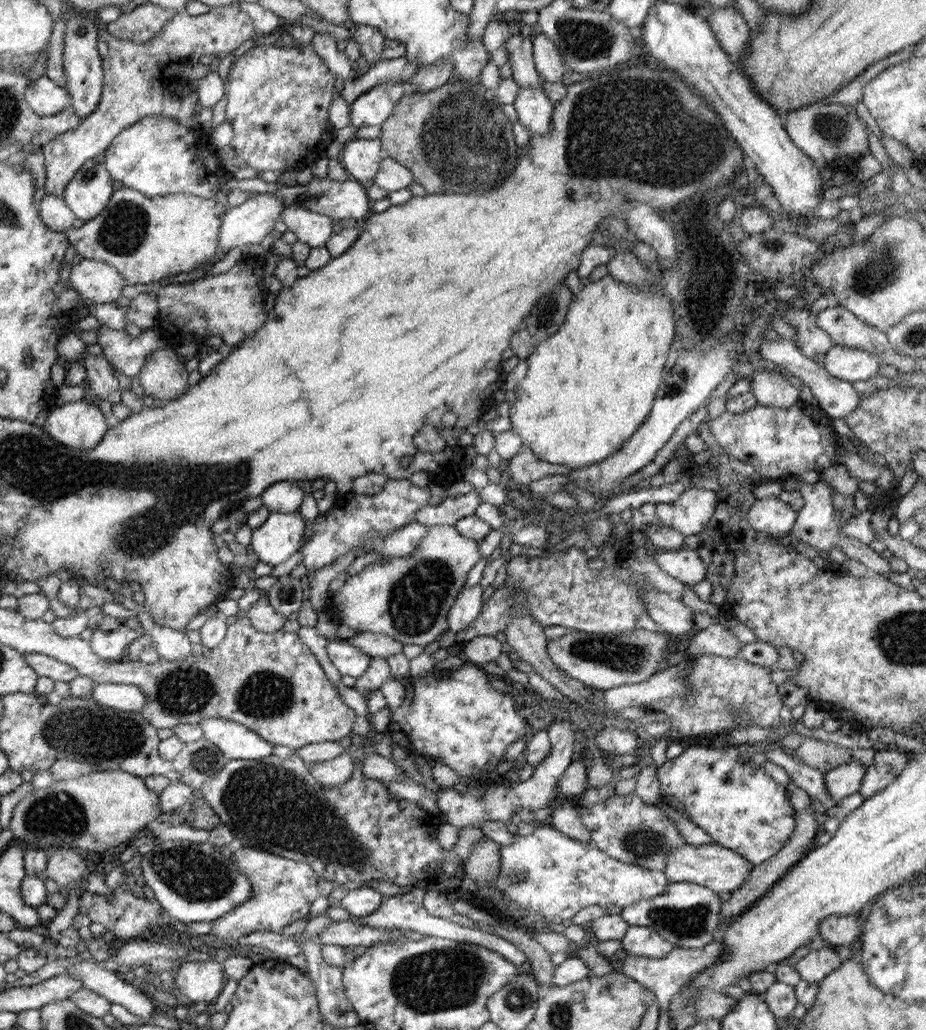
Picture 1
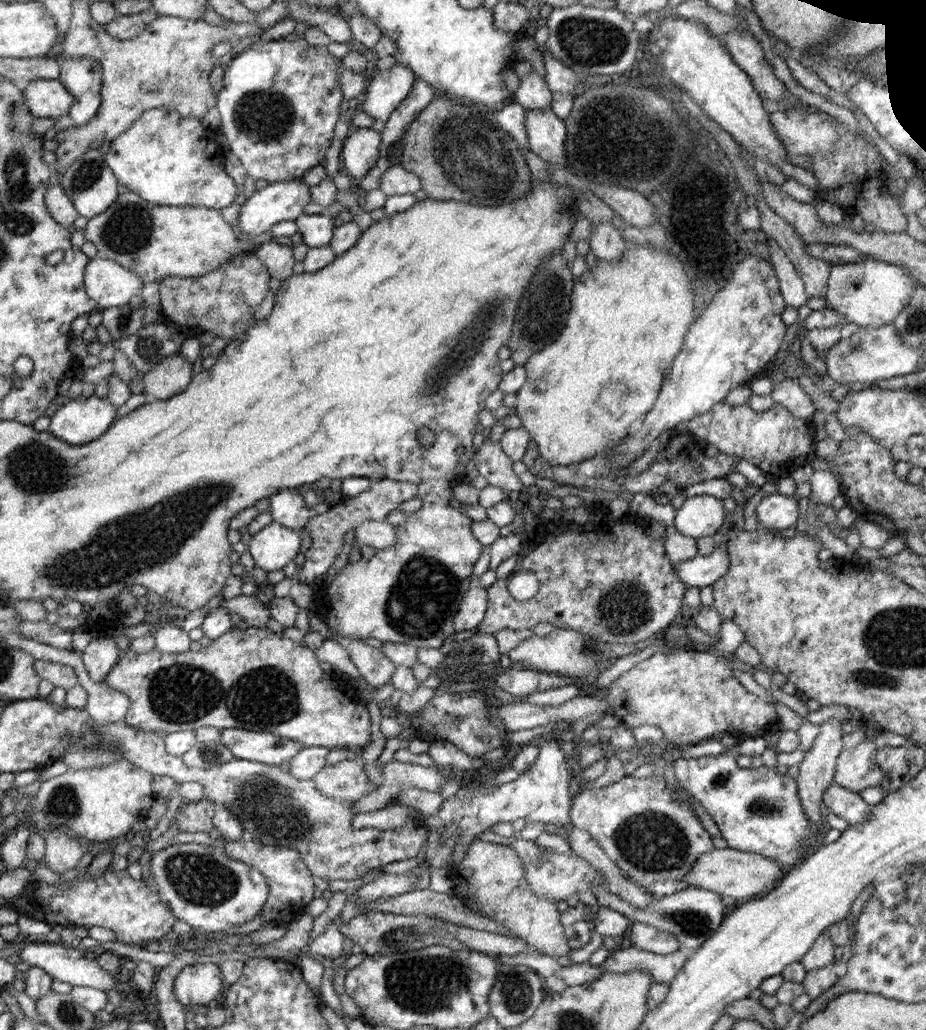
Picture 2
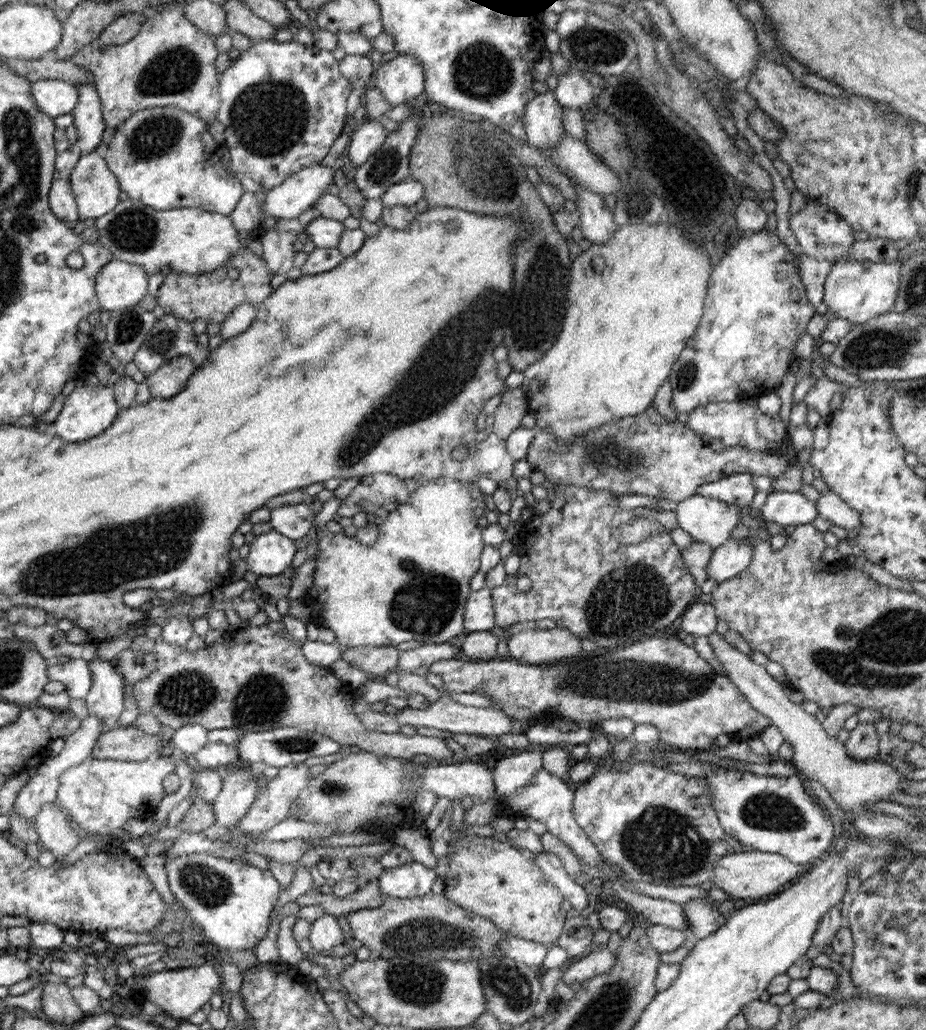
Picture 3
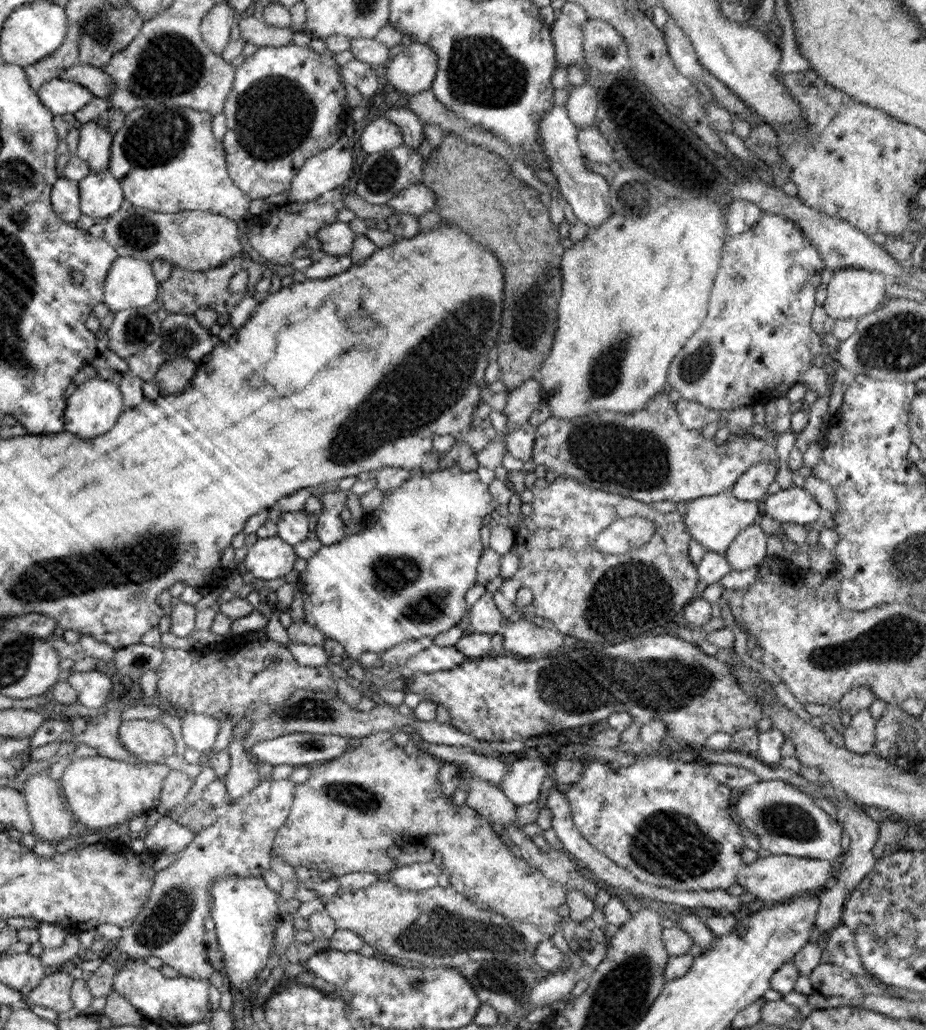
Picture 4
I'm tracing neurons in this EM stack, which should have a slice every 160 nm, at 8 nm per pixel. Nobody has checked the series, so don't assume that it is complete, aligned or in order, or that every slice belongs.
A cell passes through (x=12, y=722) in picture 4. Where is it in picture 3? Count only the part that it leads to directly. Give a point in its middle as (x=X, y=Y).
(x=5, y=713)

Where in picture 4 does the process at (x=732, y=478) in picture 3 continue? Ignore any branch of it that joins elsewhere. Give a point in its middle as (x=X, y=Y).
(x=753, y=486)

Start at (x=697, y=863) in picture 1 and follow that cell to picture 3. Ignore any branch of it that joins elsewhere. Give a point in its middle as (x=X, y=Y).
(x=752, y=875)

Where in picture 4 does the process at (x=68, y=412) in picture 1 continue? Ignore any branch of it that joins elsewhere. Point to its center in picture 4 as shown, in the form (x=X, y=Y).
(x=95, y=406)

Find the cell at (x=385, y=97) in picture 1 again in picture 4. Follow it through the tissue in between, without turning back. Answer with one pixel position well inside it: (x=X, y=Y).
(x=414, y=71)

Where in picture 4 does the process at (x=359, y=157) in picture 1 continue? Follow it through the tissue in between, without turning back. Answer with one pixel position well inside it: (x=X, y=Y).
(x=381, y=135)

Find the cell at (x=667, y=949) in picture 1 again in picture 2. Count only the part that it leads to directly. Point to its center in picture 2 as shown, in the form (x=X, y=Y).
(x=645, y=937)

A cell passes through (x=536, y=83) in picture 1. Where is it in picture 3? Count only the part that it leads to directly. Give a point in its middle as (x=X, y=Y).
(x=544, y=124)

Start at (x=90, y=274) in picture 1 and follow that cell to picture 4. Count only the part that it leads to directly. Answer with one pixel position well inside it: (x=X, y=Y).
(x=132, y=284)

